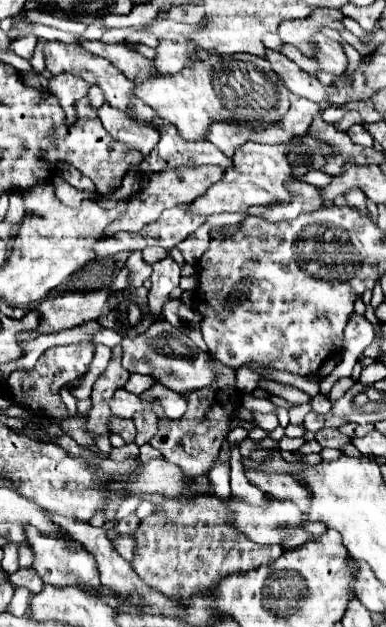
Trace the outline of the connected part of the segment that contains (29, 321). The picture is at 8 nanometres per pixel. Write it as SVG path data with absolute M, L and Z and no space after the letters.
M28 311L22 319L20 319L20 331L34 331L36 327L38 327L38 323L40 323L40 315L38 315L38 311Z

